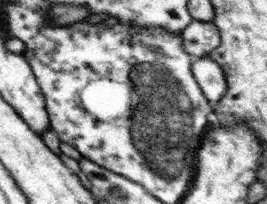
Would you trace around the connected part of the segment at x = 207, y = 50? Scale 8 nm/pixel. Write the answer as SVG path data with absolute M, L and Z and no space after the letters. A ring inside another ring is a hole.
M193 20L180 33L184 50L194 59L210 56L221 43L218 27L213 21Z

